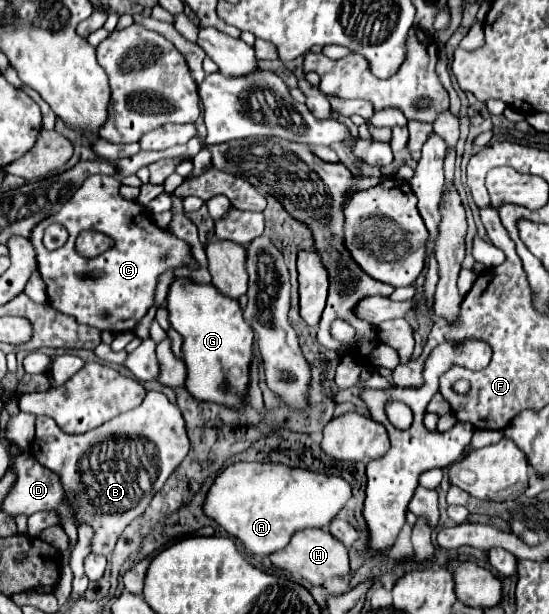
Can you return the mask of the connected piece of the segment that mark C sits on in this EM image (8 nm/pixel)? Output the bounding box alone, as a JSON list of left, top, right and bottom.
[31,175,199,333]

